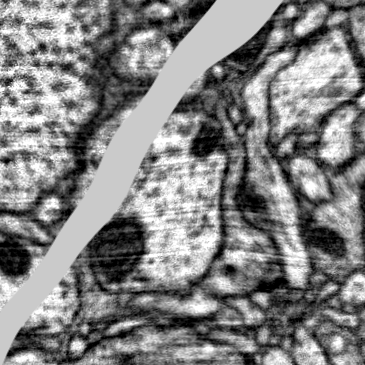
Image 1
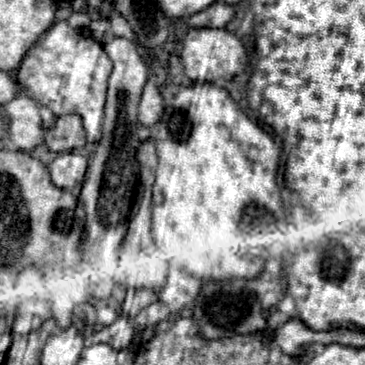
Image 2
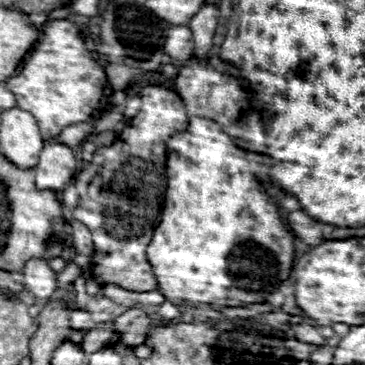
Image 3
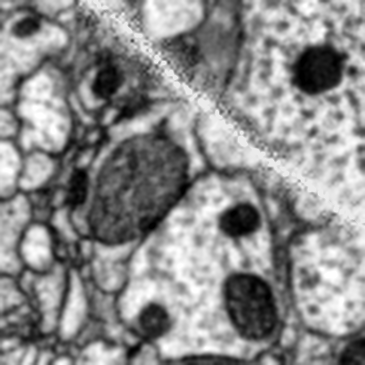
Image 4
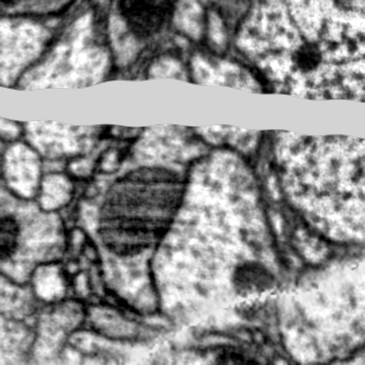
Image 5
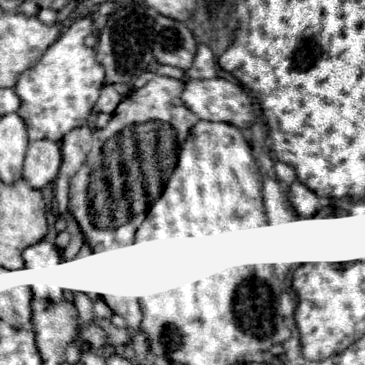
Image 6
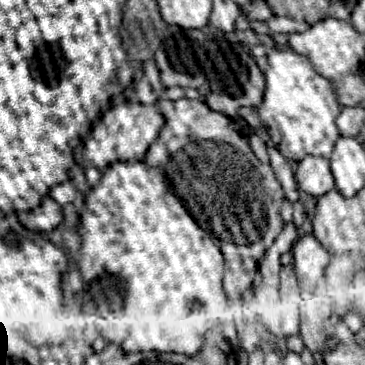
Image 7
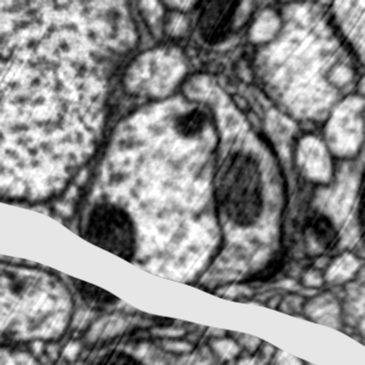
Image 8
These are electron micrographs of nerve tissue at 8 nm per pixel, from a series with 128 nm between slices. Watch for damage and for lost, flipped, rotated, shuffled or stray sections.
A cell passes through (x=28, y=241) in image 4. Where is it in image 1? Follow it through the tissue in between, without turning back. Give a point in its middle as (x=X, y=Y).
(x=356, y=289)

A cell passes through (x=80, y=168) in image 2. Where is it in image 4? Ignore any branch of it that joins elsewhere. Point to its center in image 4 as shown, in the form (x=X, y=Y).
(x=39, y=168)

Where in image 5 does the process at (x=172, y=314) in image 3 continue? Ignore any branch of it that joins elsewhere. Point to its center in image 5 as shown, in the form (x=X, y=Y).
(x=157, y=320)

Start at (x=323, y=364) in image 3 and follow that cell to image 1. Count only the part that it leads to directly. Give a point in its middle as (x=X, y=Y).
(x=77, y=347)

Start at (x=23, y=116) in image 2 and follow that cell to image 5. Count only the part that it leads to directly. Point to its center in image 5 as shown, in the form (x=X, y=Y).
(x=20, y=167)

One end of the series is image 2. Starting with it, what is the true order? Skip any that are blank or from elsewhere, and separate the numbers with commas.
2, 1, 8, 3, 5, 6, 7, 4

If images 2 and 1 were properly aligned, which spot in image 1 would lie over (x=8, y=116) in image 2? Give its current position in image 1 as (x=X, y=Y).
(x=357, y=117)

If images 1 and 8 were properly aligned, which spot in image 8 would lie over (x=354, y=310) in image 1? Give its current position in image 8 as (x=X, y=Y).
(x=345, y=290)

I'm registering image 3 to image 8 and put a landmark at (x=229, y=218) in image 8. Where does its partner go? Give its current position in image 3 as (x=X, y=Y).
(x=142, y=228)

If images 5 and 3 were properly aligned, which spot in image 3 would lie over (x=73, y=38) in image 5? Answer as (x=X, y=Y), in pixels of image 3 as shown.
(x=64, y=48)

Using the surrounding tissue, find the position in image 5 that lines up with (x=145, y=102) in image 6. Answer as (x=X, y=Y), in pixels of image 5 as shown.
(x=152, y=145)

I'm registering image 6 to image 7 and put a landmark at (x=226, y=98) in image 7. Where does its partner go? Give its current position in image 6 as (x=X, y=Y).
(x=126, y=79)

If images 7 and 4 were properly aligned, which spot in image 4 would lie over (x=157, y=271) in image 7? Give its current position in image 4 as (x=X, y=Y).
(x=195, y=266)

